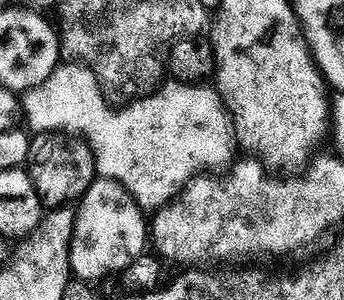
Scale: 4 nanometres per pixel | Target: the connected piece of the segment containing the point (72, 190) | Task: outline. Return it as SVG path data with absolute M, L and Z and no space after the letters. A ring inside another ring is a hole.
M58 132L40 133L30 142L29 174L40 202L48 210L49 208L59 209L62 205L69 204L70 201L78 202L82 199L92 182L96 180L95 154L91 146L83 139L72 139Z

